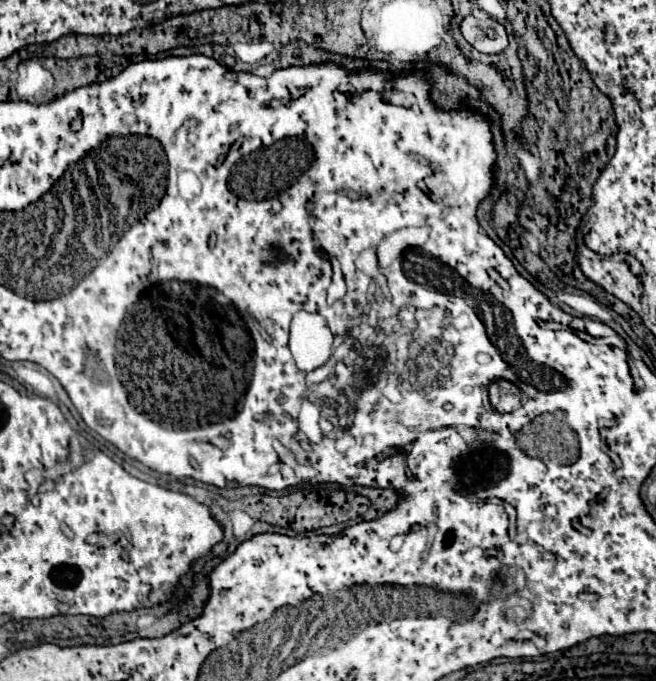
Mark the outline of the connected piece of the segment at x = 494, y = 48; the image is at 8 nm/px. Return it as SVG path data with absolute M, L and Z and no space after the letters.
M467 17L461 23L463 37L481 53L501 53L507 47L507 33L495 19L475 19Z

